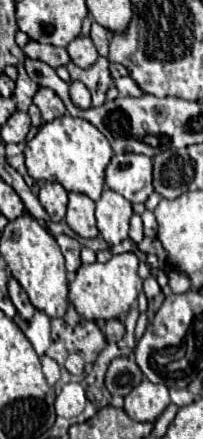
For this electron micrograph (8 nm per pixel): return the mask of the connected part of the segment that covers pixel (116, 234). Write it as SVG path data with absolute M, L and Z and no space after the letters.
M104 190L96 202L96 222L100 236L108 244L120 244L128 238L128 222L132 216L132 204L114 190Z

